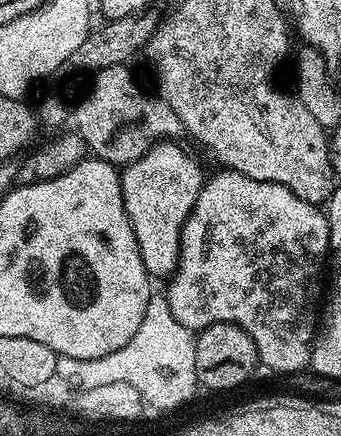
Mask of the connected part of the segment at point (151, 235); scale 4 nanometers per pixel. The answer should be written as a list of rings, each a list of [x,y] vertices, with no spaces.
[[[157,140],[128,163],[119,177],[123,204],[139,244],[143,264],[154,279],[168,279],[177,268],[181,229],[201,191],[201,166],[177,140]]]

